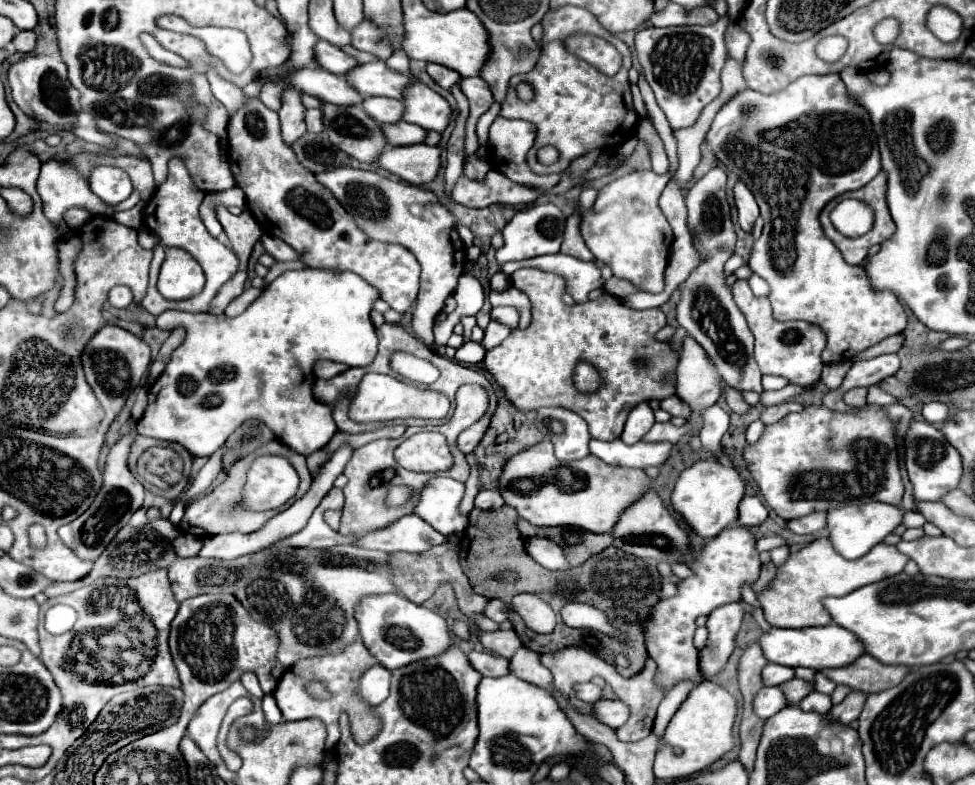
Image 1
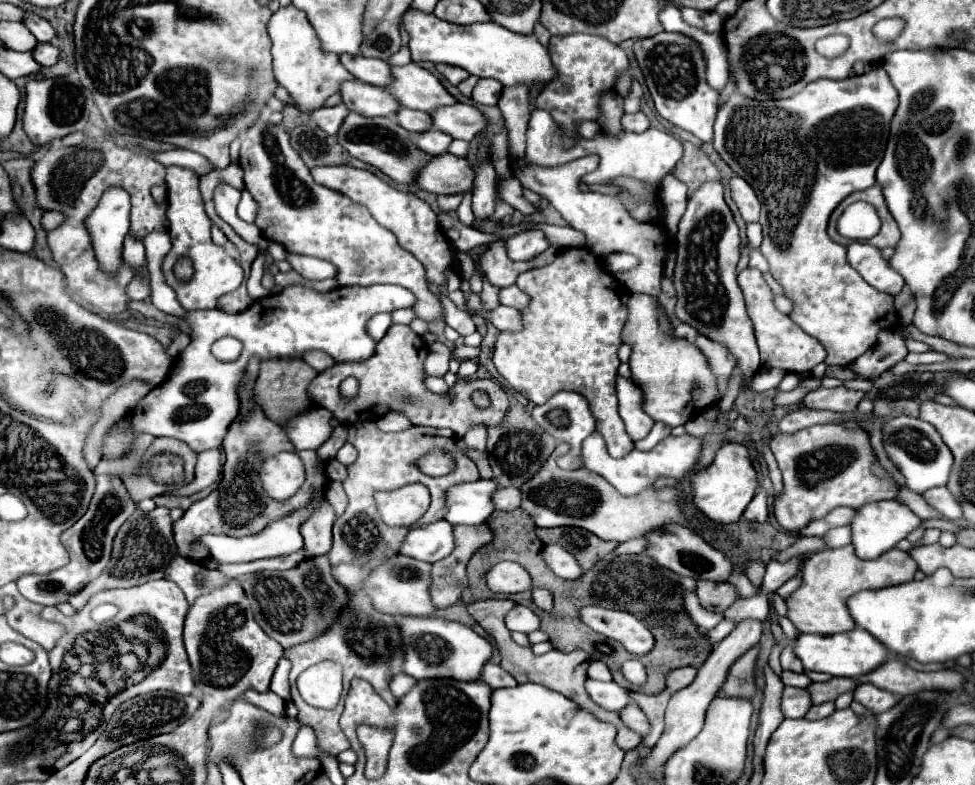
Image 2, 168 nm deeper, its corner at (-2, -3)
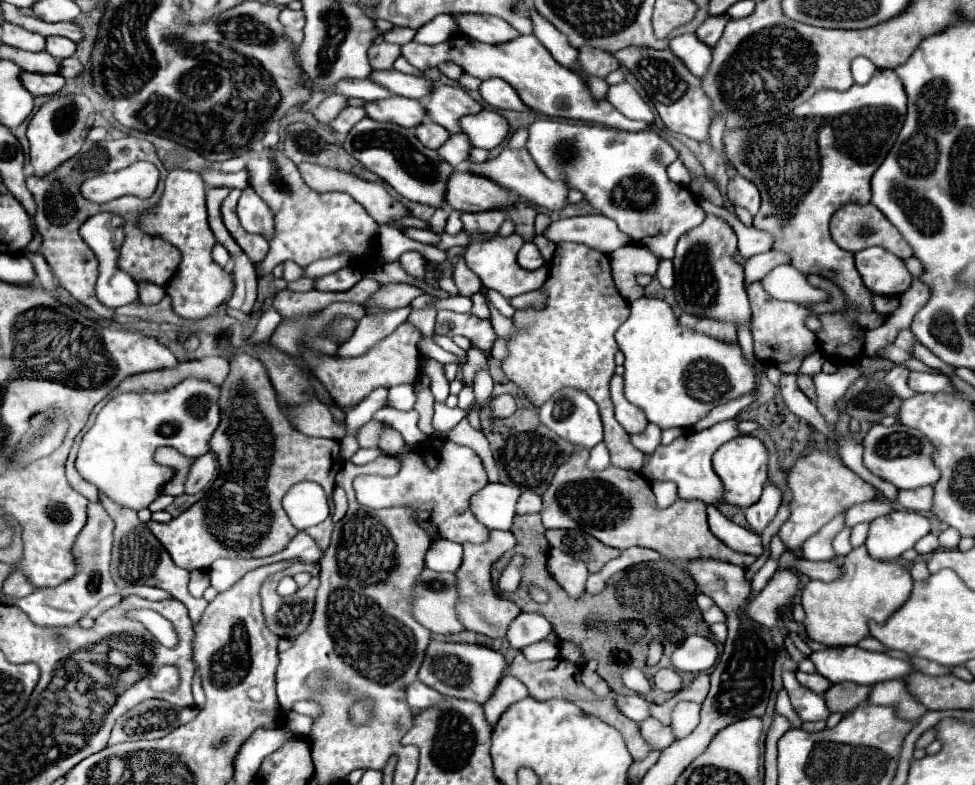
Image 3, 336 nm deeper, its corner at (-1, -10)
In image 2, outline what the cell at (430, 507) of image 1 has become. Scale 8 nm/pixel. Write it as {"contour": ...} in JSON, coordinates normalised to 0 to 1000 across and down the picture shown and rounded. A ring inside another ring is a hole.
{"contour":[[[487,611],[469,617],[458,627],[458,655],[456,662],[469,668],[493,668],[506,655],[506,627],[512,624],[508,611]]]}

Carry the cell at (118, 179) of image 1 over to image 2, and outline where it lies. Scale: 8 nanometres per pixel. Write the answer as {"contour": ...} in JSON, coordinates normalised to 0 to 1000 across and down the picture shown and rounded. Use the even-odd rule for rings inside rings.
{"contour":[[[112,239],[106,252],[102,255],[99,265],[89,275],[89,293],[95,306],[97,326],[102,334],[102,341],[110,349],[118,349],[124,339],[124,321],[126,321],[126,306],[132,296],[132,247],[126,239]]]}

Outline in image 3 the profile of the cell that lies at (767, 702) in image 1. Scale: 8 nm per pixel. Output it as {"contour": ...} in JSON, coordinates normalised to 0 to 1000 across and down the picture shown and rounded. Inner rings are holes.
{"contour":[[[803,855],[803,873],[810,885],[810,896],[816,901],[816,908],[823,918],[841,918],[849,916],[851,906],[847,906],[847,896],[843,885],[827,880],[827,875],[818,873],[815,857],[812,855]]]}

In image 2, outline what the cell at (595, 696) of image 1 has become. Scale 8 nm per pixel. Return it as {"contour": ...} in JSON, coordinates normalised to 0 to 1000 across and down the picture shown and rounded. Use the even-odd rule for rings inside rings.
{"contour":[[[602,864],[602,871],[600,871],[606,892],[610,897],[614,897],[616,902],[621,904],[631,904],[635,907],[637,902],[641,902],[643,897],[647,897],[647,887],[645,887],[645,879],[635,874],[631,866],[625,866],[625,869],[616,869],[616,866],[608,866],[608,864]]]}

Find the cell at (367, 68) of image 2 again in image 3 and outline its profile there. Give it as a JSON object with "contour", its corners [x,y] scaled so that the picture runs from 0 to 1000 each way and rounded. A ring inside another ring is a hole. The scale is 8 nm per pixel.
{"contour":[[[406,88],[382,90],[379,93],[379,103],[390,106],[398,116],[402,116],[404,121],[412,121],[412,124],[421,124],[421,126],[437,124],[441,118],[441,111],[443,111],[443,106],[439,101],[414,96],[414,93],[406,90]]]}

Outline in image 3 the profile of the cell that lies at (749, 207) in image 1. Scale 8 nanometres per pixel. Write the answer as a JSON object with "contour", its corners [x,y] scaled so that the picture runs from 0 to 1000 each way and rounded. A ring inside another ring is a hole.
{"contour":[[[761,225],[749,228],[749,233],[747,233],[747,256],[751,261],[767,266],[769,274],[775,274],[777,266],[779,266],[777,241],[773,238],[773,233],[769,233],[767,228],[761,228]]]}

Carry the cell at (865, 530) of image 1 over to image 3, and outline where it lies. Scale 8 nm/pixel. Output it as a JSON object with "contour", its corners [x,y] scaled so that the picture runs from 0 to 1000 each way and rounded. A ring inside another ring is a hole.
{"contour":[[[925,648],[896,661],[886,694],[894,712],[915,715],[929,699],[935,699],[937,692],[952,676],[954,664],[948,656]]]}

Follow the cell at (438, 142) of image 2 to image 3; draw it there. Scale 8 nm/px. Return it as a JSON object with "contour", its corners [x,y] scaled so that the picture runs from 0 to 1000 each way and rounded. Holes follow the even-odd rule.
{"contour":[[[468,169],[468,172],[462,172],[462,177],[449,190],[449,197],[462,208],[464,213],[472,210],[474,205],[480,203],[480,195],[482,195],[482,180],[478,177],[478,172],[474,169]]]}

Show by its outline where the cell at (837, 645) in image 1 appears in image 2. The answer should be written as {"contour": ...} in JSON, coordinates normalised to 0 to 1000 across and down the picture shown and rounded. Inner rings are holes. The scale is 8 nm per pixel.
{"contour":[[[883,800],[854,810],[822,808],[813,818],[813,828],[822,838],[826,854],[838,854],[838,856],[848,854],[848,859],[852,861],[873,861],[873,864],[881,864],[889,856],[895,856],[897,851],[902,851],[902,846],[908,846],[912,838],[912,828],[906,825],[902,815],[897,815],[889,803]]]}

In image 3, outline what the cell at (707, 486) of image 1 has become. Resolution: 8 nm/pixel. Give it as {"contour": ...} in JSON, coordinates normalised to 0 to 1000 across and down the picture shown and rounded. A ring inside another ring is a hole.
{"contour":[[[759,554],[757,559],[751,559],[747,564],[743,564],[730,582],[732,590],[732,600],[734,605],[741,610],[743,618],[743,638],[751,646],[769,646],[773,638],[779,636],[784,615],[786,615],[786,590],[788,590],[788,580],[786,580],[786,569],[771,557]]]}

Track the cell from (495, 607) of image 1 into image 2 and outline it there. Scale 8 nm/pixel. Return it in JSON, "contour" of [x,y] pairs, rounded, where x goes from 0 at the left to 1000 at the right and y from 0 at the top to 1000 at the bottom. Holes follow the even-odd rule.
{"contour":[[[528,772],[520,787],[518,787],[518,795],[522,803],[526,805],[536,805],[536,808],[543,808],[543,805],[549,805],[553,803],[555,797],[555,787],[541,772]]]}

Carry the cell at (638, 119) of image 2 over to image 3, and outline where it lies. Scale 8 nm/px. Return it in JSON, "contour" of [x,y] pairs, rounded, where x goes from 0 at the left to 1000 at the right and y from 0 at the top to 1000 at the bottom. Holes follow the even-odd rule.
{"contour":[[[468,42],[459,52],[451,57],[431,57],[431,55],[416,55],[412,60],[412,70],[418,75],[421,83],[429,85],[431,90],[437,90],[441,85],[449,85],[451,80],[464,78],[472,83],[478,93],[498,103],[505,98],[513,98],[519,106],[523,106],[533,126],[548,141],[562,146],[562,149],[578,149],[589,154],[601,154],[601,157],[615,157],[622,162],[638,164],[638,167],[661,167],[665,162],[663,154],[648,154],[640,149],[632,136],[628,136],[624,129],[609,129],[599,103],[587,93],[585,88],[576,85],[566,75],[566,70],[556,60],[556,55],[548,45],[533,45],[525,52],[503,57],[492,55],[488,50],[482,50],[480,45]]]}

